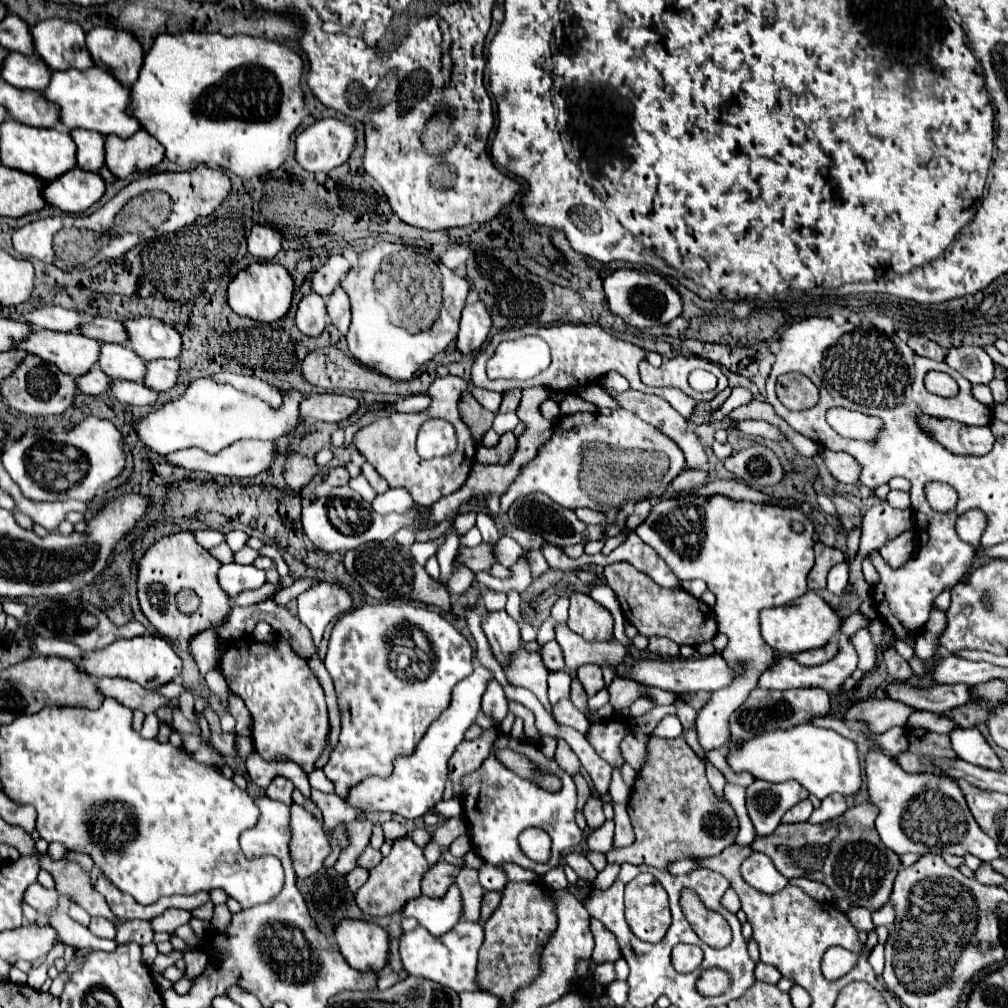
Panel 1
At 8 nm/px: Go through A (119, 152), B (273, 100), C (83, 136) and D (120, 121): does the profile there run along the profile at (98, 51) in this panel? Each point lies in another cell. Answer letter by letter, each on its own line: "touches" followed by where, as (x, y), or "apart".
A: apart
B: touches (139, 70)
C: apart
D: touches (113, 75)

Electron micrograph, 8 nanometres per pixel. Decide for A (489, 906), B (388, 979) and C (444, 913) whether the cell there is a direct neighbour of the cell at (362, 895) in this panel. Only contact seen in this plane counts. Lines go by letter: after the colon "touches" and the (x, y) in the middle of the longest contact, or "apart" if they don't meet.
A: apart
B: apart
C: touches (408, 901)

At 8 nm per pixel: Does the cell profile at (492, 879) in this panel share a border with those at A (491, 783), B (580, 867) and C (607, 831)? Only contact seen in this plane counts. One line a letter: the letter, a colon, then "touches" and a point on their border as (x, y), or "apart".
A: touches (490, 863)
B: apart
C: apart

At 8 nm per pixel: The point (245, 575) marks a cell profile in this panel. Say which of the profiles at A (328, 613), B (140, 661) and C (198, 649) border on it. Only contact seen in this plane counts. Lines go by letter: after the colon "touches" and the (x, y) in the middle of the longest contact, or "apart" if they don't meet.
A: apart
B: apart
C: apart

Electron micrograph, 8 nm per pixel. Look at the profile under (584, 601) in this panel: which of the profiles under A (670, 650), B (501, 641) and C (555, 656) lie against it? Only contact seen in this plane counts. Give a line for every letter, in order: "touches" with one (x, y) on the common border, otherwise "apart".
A: apart
B: apart
C: apart

